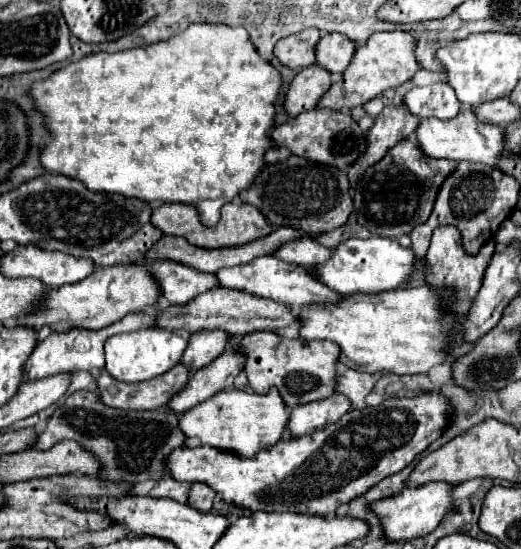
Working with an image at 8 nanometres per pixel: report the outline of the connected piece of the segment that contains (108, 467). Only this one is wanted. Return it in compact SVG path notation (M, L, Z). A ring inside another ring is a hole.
M76 391L54 411L46 431L38 435L36 447L48 451L56 443L72 439L100 459L102 477L110 481L140 483L146 479L158 479L166 467L166 457L174 449L186 447L186 435L178 427L178 419L180 415L170 407L154 411L124 411L104 405L94 391Z

